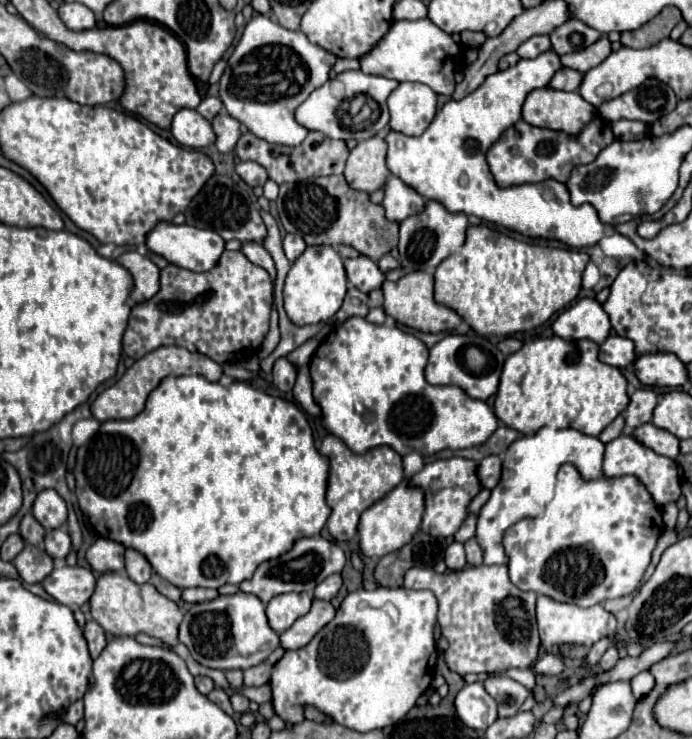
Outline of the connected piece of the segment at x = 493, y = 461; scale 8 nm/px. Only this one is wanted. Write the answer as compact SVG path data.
M490 455L480 461L478 465L478 477L482 481L482 487L494 489L500 483L500 469L502 469L502 459L496 455Z

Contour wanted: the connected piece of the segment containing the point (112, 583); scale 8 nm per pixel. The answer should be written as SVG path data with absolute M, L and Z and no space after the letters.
M104 573L96 581L96 591L90 599L90 611L92 611L92 617L110 635L134 637L138 633L148 633L152 637L162 639L168 645L178 643L178 627L180 627L180 621L184 619L184 611L174 601L164 597L154 585L150 583L138 585L122 573Z

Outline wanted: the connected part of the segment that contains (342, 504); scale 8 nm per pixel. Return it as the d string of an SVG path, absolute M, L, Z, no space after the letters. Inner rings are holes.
M336 435L324 437L320 453L330 459L330 477L328 477L328 487L326 487L326 503L332 509L332 513L328 517L326 527L328 527L330 535L336 541L350 541L358 535L360 515L372 503L382 499L390 489L394 489L404 479L402 457L386 445L374 447L374 449L362 453L362 455L356 455Z

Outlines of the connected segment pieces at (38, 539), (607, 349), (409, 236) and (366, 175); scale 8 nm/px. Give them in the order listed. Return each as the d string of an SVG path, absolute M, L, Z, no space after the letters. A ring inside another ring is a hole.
M26 513L20 523L20 535L24 537L24 541L30 545L42 545L44 533L46 529L32 517L32 513Z
M612 335L600 345L600 361L602 363L608 363L608 365L622 369L622 367L634 365L636 357L638 357L636 347L626 337Z
M426 201L424 211L416 213L400 223L398 251L400 251L402 269L406 273L416 271L416 269L434 273L438 263L444 261L450 253L454 253L464 243L466 229L468 229L468 217L464 213L448 213L444 209L444 205L440 205L438 201Z
M382 135L364 139L350 151L344 177L354 189L374 193L384 185L388 175L390 171L386 167L386 139Z

